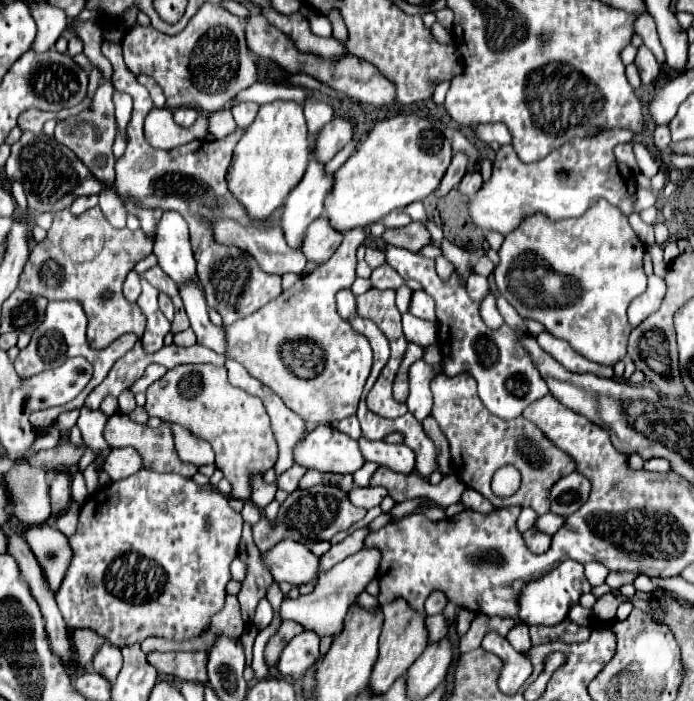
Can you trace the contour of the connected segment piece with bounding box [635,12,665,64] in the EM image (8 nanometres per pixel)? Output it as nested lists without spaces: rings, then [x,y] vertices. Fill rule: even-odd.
[[[645,12],[645,14],[641,14],[641,16],[637,18],[635,24],[637,24],[635,30],[637,30],[637,34],[643,38],[645,46],[651,48],[651,52],[655,54],[655,58],[657,58],[659,64],[665,64],[665,52],[663,52],[663,48],[661,48],[661,44],[659,44],[659,36],[657,36],[657,28],[655,28],[653,16],[651,16],[649,12]]]

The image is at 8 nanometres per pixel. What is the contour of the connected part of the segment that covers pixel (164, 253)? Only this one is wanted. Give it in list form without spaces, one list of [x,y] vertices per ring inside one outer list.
[[[163,212],[163,218],[157,226],[157,240],[153,254],[159,260],[159,266],[177,286],[193,282],[203,290],[201,280],[197,278],[195,258],[189,244],[189,230],[183,216],[177,212]]]

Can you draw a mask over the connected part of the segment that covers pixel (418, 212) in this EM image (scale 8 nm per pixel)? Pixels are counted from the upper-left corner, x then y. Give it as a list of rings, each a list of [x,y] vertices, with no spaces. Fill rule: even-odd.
[[[413,202],[413,204],[409,204],[407,208],[403,208],[409,216],[411,216],[411,220],[413,222],[421,222],[421,224],[427,224],[427,216],[425,216],[425,208],[423,208],[423,204],[421,202]]]

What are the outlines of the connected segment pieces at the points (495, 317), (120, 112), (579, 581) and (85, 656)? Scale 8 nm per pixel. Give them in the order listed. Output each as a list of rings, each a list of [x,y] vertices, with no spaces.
[[[487,294],[487,296],[481,300],[481,304],[479,304],[479,314],[483,314],[485,324],[487,324],[487,328],[491,328],[491,330],[497,330],[497,328],[503,324],[503,318],[501,318],[497,306],[495,306],[495,296],[491,296],[491,294]]]
[[[115,92],[113,95],[113,104],[115,104],[115,116],[117,116],[117,124],[121,128],[121,132],[125,132],[125,126],[131,118],[131,110],[133,110],[133,100],[128,94]]]
[[[565,560],[547,576],[541,576],[539,580],[533,580],[531,584],[523,586],[523,592],[519,592],[519,620],[527,624],[543,624],[543,626],[555,626],[563,622],[569,614],[569,610],[579,602],[581,594],[589,592],[591,584],[587,582],[583,574],[583,564],[575,560]]]
[[[91,629],[73,630],[71,636],[73,636],[75,654],[77,654],[77,664],[79,664],[79,668],[85,668],[93,660],[95,652],[101,648],[101,644],[105,640],[103,640],[103,636],[99,636]]]

